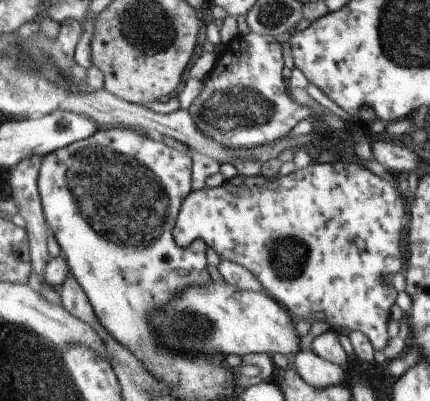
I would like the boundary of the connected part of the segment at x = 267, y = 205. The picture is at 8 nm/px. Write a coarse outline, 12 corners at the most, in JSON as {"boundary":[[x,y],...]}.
{"boundary":[[355,163],[237,175],[173,236],[382,352],[404,197]]}

